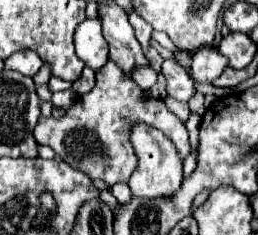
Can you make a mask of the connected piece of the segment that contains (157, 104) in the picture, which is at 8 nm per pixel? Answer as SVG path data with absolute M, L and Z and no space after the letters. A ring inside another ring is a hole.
M107 62L97 72L97 82L89 94L79 96L61 120L41 118L33 134L39 144L53 148L55 154L75 170L81 170L91 178L103 178L109 186L113 186L119 182L129 182L133 170L137 168L137 154L129 142L129 134L137 122L159 128L175 144L181 160L191 154L187 128L173 112L167 110L165 102L151 98L147 100L143 90L133 80L125 78L125 74L113 62ZM91 168L97 168L97 172L91 174Z

